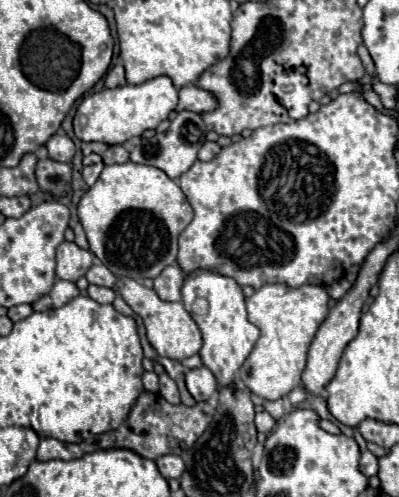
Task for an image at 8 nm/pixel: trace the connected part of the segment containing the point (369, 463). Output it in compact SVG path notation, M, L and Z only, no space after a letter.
M362 452L362 458L360 458L360 470L370 478L370 476L376 476L378 472L378 458L372 454L372 452Z

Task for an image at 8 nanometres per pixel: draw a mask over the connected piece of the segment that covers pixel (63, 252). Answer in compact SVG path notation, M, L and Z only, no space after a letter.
M62 242L56 250L56 274L62 280L78 280L94 264L94 254L80 248L76 242Z

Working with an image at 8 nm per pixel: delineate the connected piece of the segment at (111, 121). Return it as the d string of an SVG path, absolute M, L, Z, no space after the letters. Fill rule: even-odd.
M156 76L142 84L126 84L118 88L104 88L88 94L80 100L74 116L74 134L84 142L124 144L126 140L140 136L144 130L156 128L178 106L178 90L168 76Z

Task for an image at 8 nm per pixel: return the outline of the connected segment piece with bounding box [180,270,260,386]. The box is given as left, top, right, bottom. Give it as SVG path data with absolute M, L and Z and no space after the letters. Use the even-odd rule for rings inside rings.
M196 270L184 278L180 292L184 308L190 312L204 338L200 350L204 366L214 372L216 380L222 386L236 384L236 372L240 370L240 364L248 358L248 352L254 348L260 336L260 330L252 322L248 322L242 286L238 286L234 278L210 270Z

